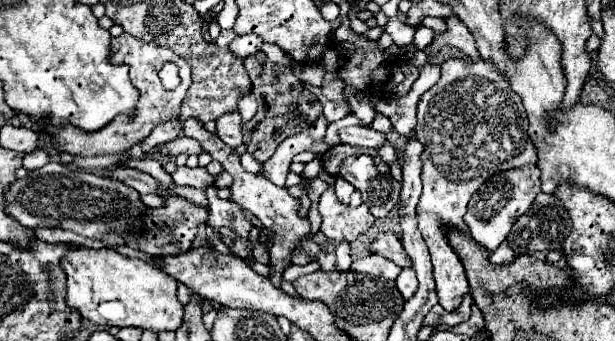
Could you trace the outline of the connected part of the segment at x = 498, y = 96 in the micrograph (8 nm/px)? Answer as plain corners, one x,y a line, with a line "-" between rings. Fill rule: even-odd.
481,56
477,60
471,58
449,58
441,64
441,80
429,88
421,98
417,106
417,128
415,138
423,144
421,152
421,182
423,182
423,194
417,204
417,220
419,230
423,234
423,240
429,248
431,262
433,262
433,278
437,284
437,296
439,304
445,310
455,310
455,306
461,304
463,296
469,292
469,284
465,278
465,268
453,246
449,244
447,230
453,228
457,232
467,232
467,224
463,220
465,210
473,194
495,174
503,170
513,170
523,164
537,164
537,146
527,134
529,118
525,114
525,106
521,102
521,96
511,90
511,84
505,80
505,76
497,70
497,66
491,60
483,60

